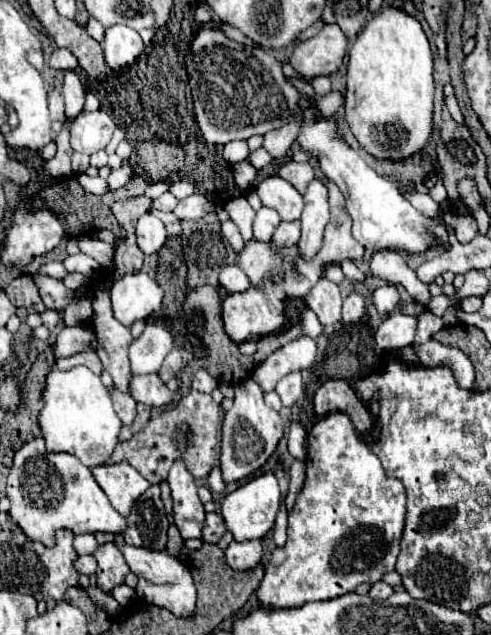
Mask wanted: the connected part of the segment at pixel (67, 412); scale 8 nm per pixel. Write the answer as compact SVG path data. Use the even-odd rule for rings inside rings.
M73 367L69 371L51 369L41 399L43 409L39 411L37 421L47 453L71 453L89 469L103 465L111 457L123 423L115 415L111 397L101 379L89 367Z

